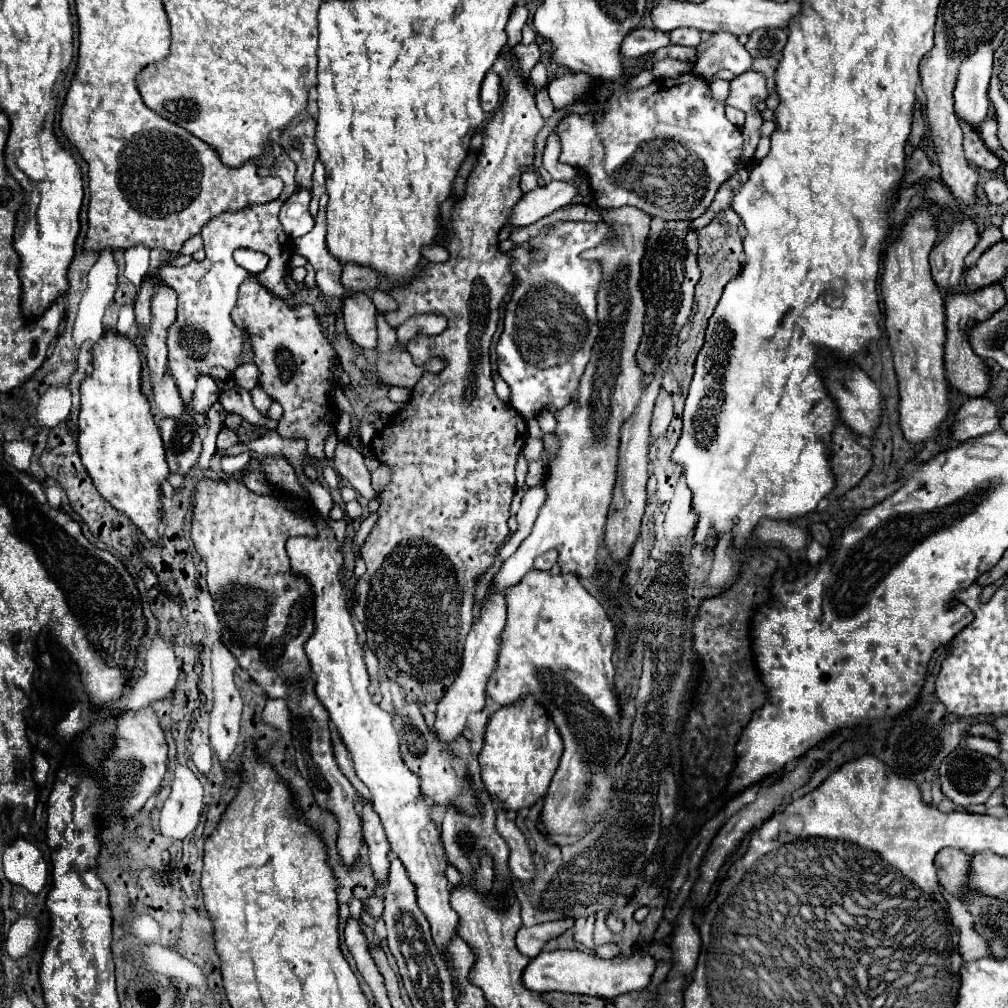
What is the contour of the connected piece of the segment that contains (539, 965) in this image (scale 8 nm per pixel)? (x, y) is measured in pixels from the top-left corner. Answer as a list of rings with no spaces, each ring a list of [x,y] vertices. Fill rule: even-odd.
[[[558,949],[558,951],[542,951],[538,957],[534,957],[528,963],[522,981],[524,987],[536,993],[562,991],[562,993],[580,993],[580,995],[594,995],[602,999],[614,999],[630,991],[642,991],[650,983],[654,969],[656,969],[656,961],[650,955],[634,953],[632,957],[602,959],[598,955],[580,949]]]

